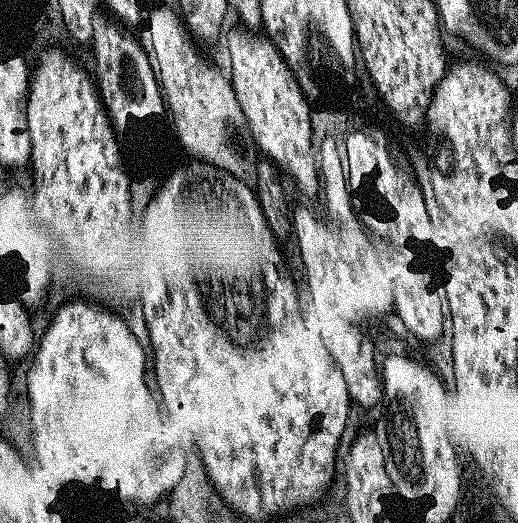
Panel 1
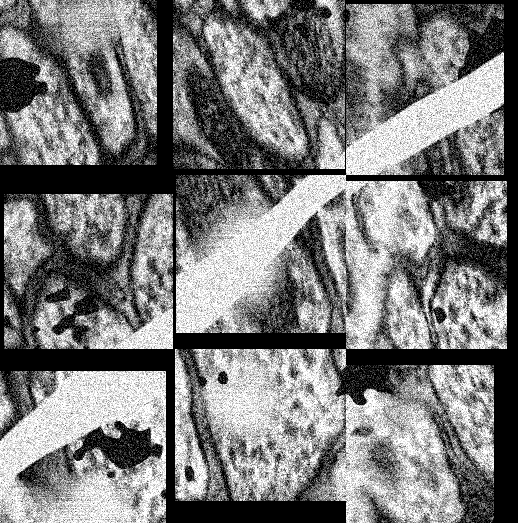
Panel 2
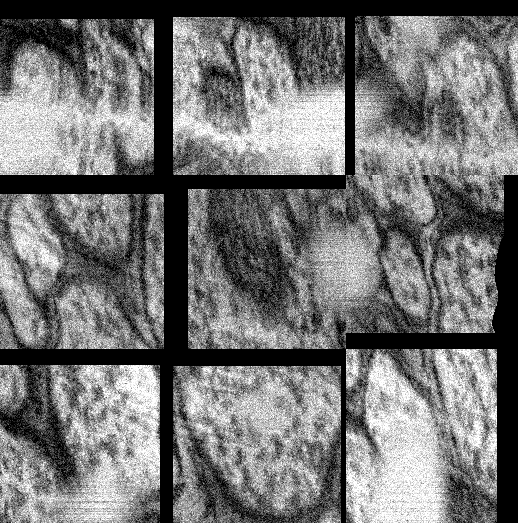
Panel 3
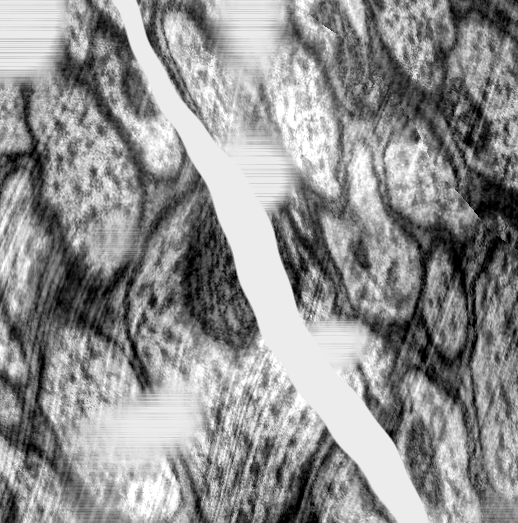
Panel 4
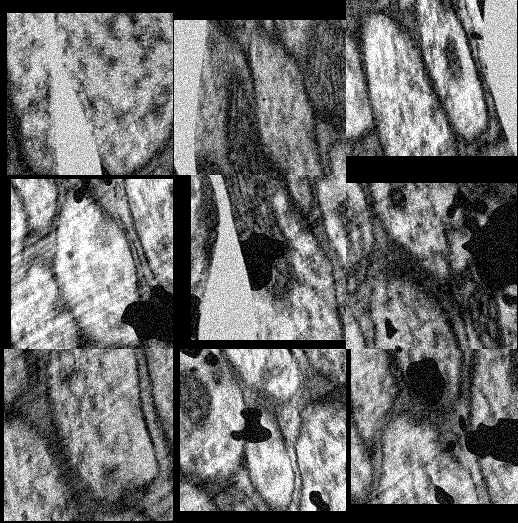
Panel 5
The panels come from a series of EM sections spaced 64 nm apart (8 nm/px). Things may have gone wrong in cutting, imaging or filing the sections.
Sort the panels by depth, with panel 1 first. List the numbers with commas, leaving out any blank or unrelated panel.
1, 4, 2, 5, 3

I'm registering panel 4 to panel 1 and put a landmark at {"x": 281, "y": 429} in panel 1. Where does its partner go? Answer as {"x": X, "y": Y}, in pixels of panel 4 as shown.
{"x": 257, "y": 456}

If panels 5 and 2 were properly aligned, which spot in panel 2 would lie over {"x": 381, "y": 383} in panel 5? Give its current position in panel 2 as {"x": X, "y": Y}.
{"x": 35, "y": 245}

